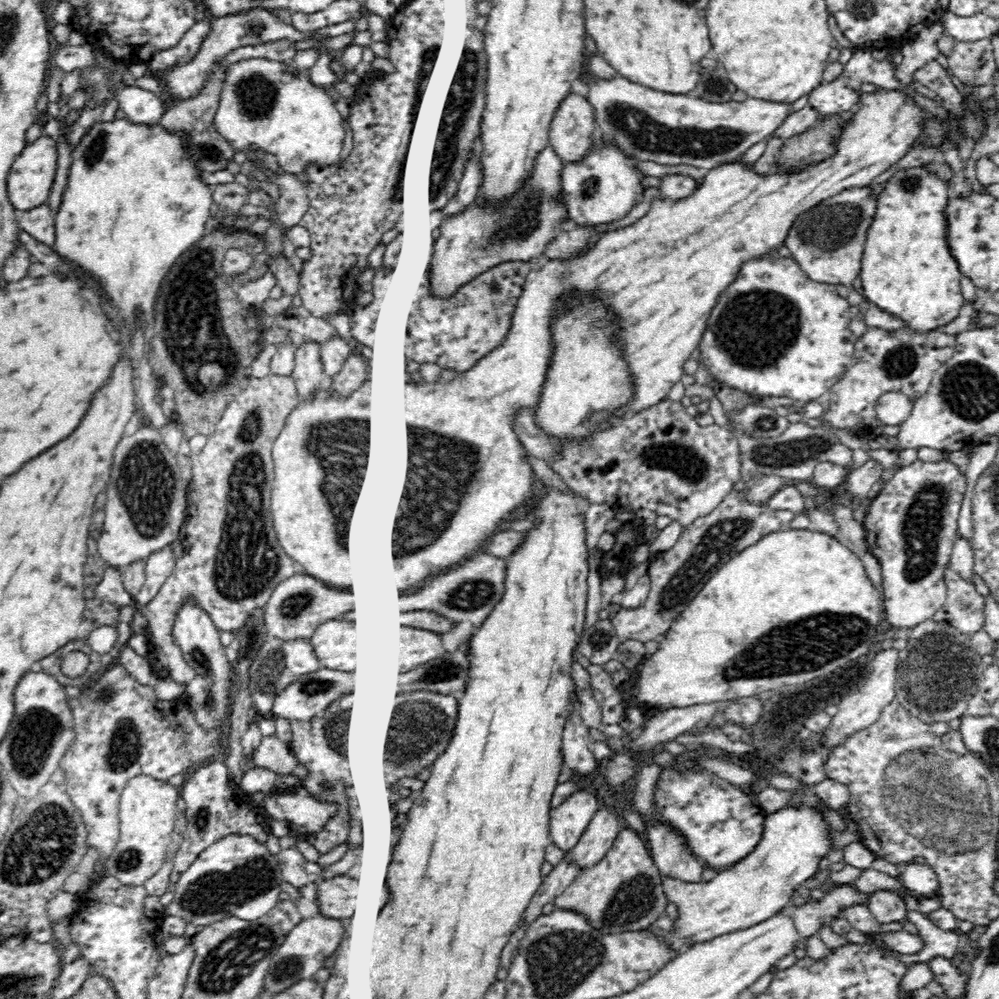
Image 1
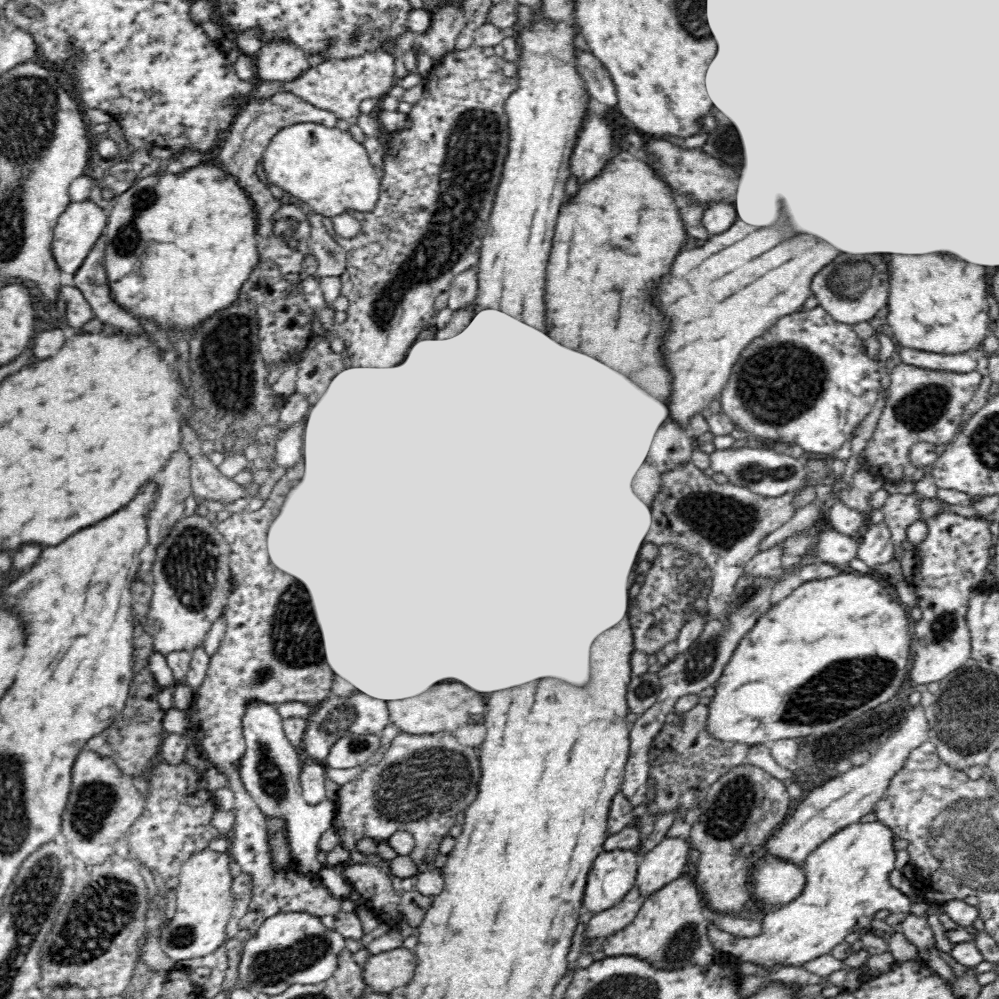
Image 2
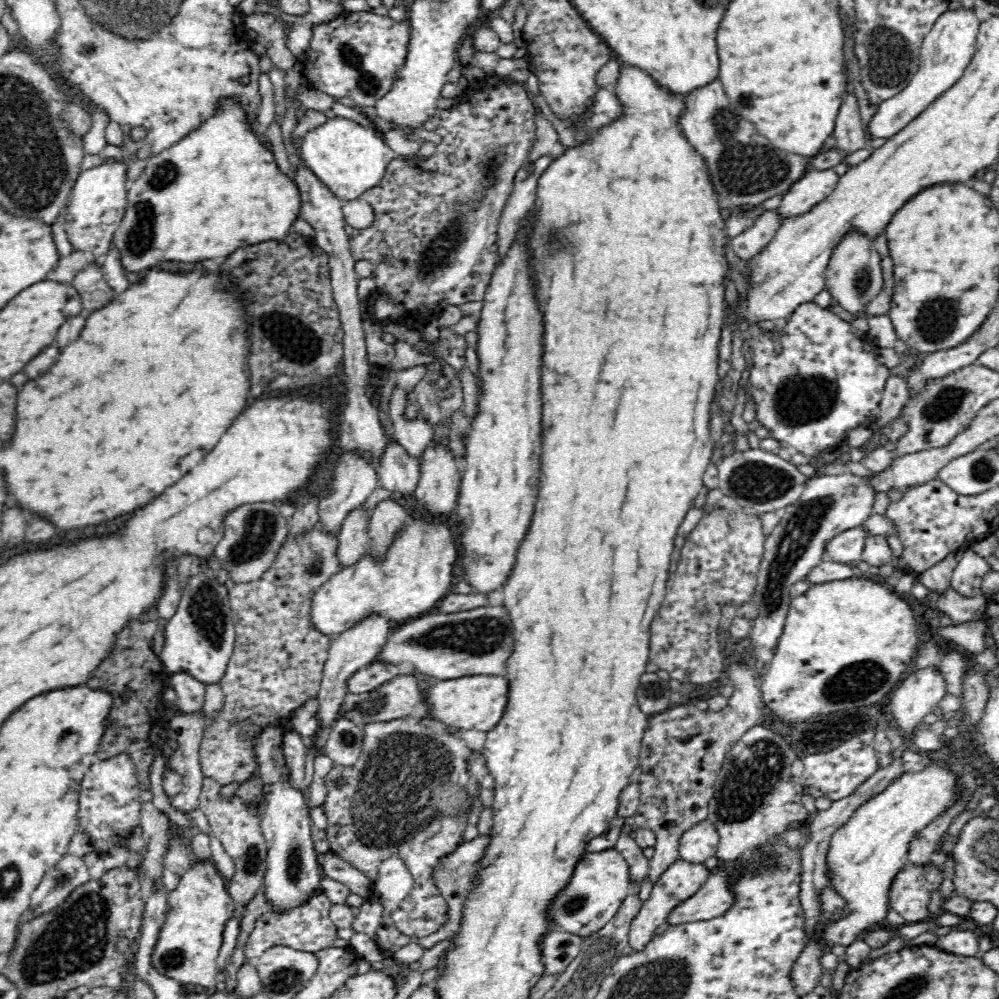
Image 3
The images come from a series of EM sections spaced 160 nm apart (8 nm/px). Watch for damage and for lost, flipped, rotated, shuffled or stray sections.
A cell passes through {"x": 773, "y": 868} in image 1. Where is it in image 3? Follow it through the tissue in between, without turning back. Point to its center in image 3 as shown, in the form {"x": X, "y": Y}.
{"x": 868, "y": 852}

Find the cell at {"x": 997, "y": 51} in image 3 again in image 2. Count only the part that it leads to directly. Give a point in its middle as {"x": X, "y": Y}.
{"x": 721, "y": 296}

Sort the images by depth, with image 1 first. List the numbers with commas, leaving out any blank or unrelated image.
1, 2, 3

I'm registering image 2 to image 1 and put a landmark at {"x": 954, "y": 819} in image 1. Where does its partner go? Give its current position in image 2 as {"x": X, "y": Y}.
{"x": 989, "y": 858}

